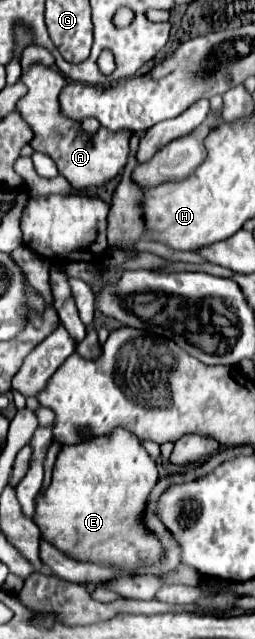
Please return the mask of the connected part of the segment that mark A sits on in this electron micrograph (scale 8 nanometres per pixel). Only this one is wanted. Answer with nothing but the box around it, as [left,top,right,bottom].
[17,64,133,188]

